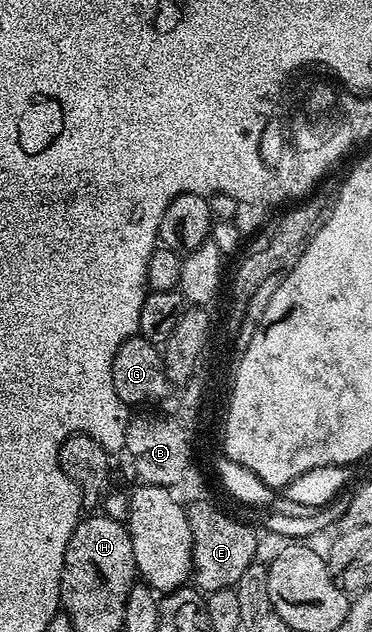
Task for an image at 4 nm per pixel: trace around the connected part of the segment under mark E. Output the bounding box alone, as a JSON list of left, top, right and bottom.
[186,499,258,594]

